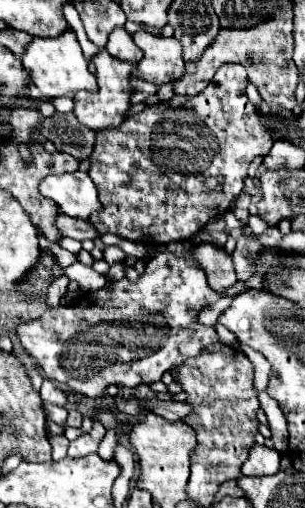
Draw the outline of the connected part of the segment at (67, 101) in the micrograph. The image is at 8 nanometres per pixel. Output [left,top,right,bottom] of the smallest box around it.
[50,93,74,113]

